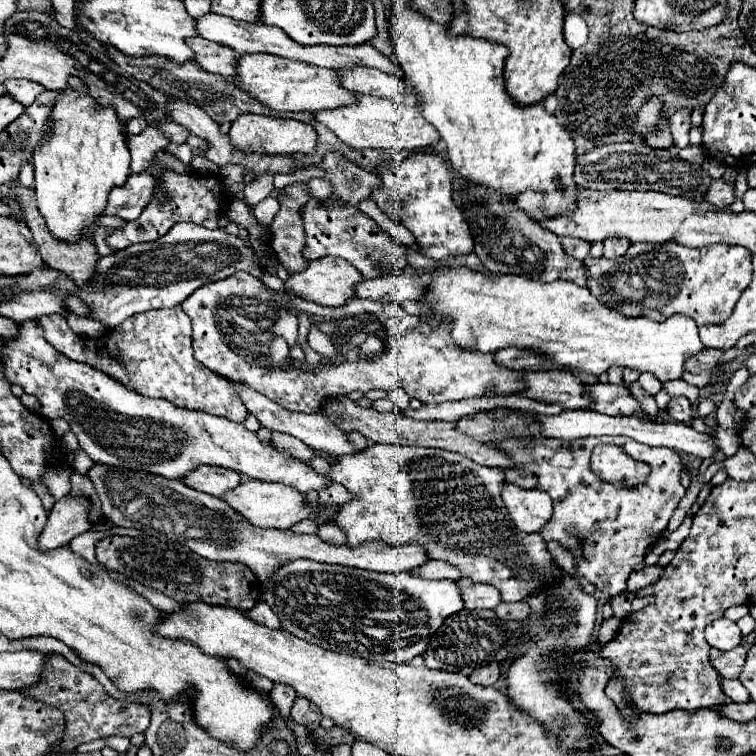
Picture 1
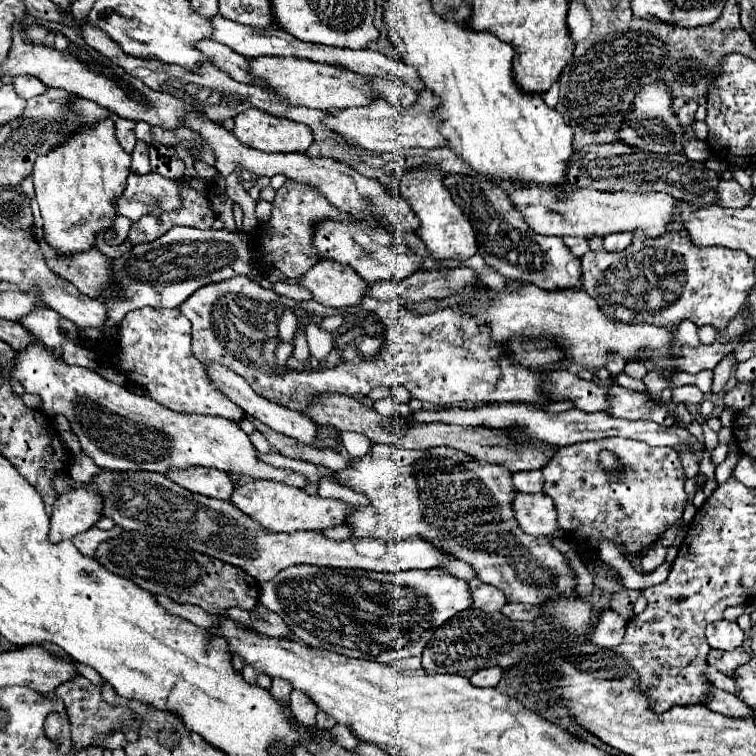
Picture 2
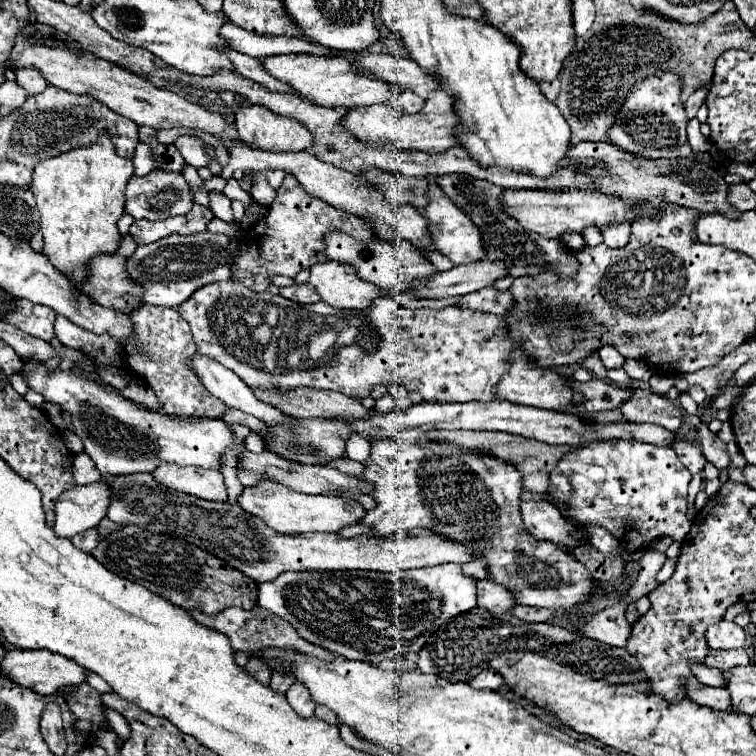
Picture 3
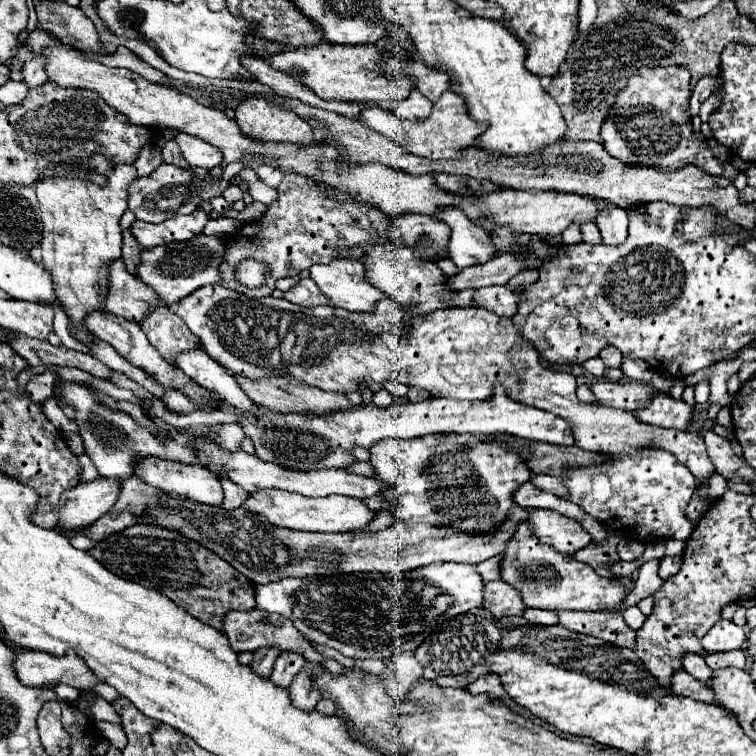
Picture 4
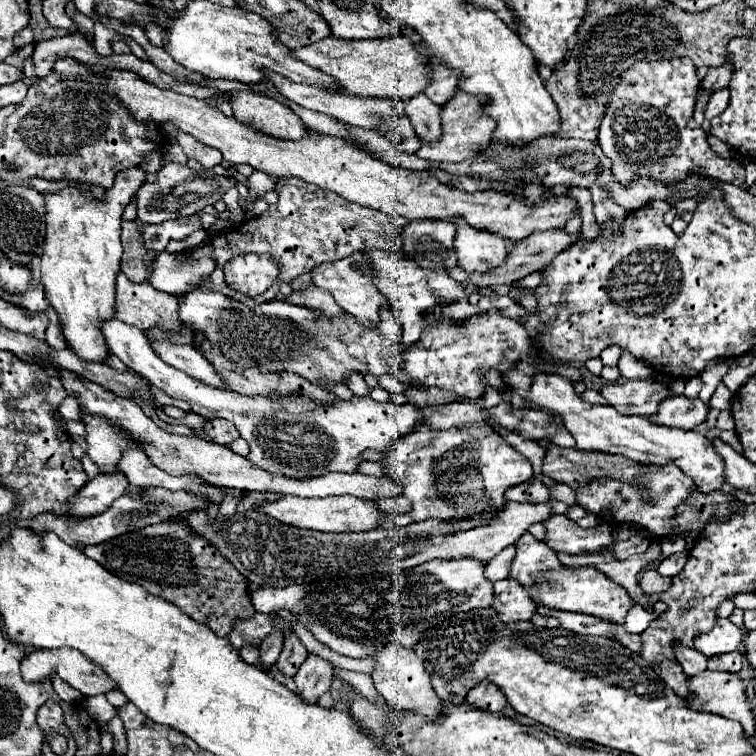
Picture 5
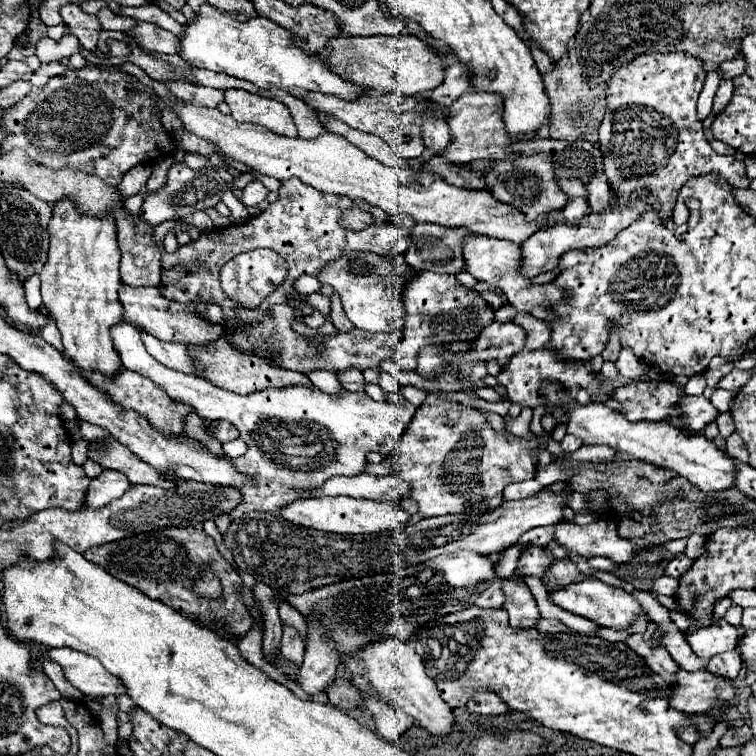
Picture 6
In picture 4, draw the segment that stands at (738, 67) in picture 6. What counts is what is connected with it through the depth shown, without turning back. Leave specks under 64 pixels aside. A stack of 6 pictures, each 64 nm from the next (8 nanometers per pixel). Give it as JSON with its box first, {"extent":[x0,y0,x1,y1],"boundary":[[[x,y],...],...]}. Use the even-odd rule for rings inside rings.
{"extent":[690,78,716,116],"boundary":[[[700,78],[698,84],[694,86],[694,92],[690,96],[690,114],[696,116],[700,110],[700,104],[714,92],[716,88],[716,78]]]}

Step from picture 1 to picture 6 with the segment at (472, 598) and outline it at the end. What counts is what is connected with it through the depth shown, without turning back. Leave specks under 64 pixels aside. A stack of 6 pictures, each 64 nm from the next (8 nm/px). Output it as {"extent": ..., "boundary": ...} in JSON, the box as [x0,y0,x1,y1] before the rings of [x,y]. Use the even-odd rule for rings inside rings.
{"extent":[502,578,540,628],"boundary":[[[514,578],[504,580],[504,606],[502,608],[508,612],[512,628],[536,626],[536,620],[540,618],[536,600],[522,580],[514,580]]]}

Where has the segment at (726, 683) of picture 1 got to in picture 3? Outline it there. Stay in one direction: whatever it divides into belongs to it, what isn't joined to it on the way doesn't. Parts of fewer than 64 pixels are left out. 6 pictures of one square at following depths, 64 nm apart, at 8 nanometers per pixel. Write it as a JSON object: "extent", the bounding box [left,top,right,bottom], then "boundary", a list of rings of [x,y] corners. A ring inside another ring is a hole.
{"extent":[692,664,728,688],"boundary":[[[692,664],[692,672],[706,686],[720,686],[720,688],[728,686],[724,674],[718,668],[708,668],[706,664]]]}

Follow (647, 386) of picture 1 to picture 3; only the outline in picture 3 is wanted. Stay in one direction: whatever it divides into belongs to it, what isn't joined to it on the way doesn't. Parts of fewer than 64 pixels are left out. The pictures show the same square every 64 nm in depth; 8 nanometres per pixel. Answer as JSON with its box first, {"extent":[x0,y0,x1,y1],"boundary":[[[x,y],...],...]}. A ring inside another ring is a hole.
{"extent":[648,374,674,394],"boundary":[[[652,374],[648,380],[648,386],[656,394],[666,394],[674,386],[674,376],[672,374]]]}

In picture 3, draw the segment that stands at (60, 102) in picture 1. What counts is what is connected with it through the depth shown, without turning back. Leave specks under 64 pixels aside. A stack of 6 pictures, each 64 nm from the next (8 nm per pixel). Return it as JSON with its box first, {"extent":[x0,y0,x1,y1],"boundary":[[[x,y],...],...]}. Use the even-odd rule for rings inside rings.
{"extent":[30,132,132,286],"boundary":[[[106,132],[96,144],[74,148],[64,156],[40,160],[34,168],[30,190],[34,192],[40,212],[44,254],[74,286],[86,278],[86,262],[92,256],[116,252],[120,242],[116,222],[124,214],[124,190],[132,174],[132,160],[116,156],[116,146]]]}

